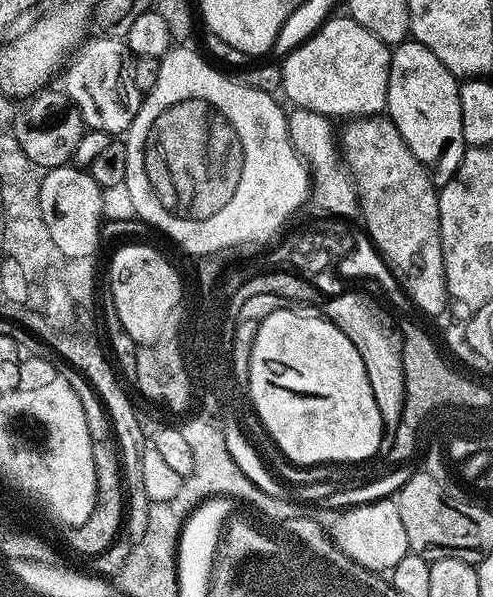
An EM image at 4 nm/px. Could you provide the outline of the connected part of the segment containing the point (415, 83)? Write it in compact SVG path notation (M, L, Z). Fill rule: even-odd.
M412 40L392 47L385 110L393 121L392 129L398 139L405 142L413 159L434 175L437 173L441 180L453 177L467 149L463 140L463 116L459 108L460 91L457 75L445 67L443 60L439 60L431 48Z

